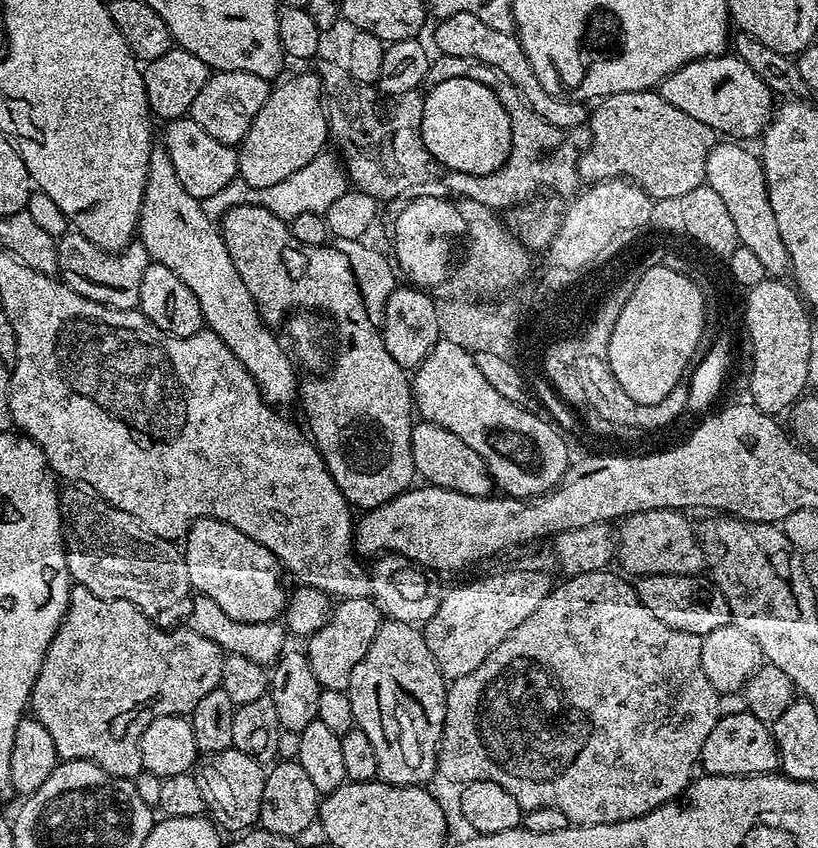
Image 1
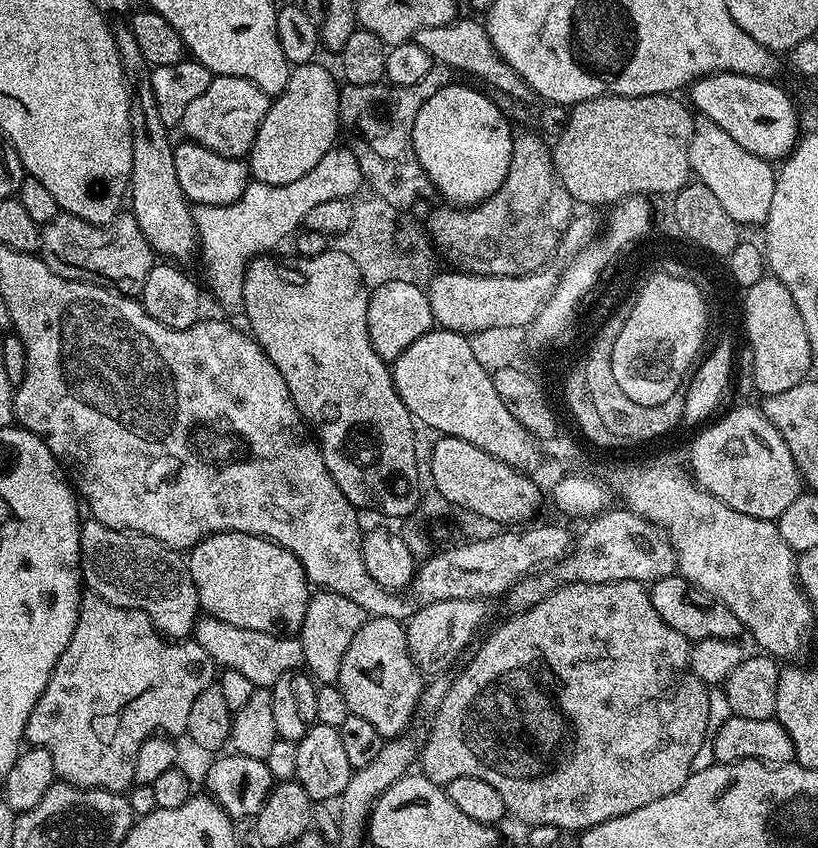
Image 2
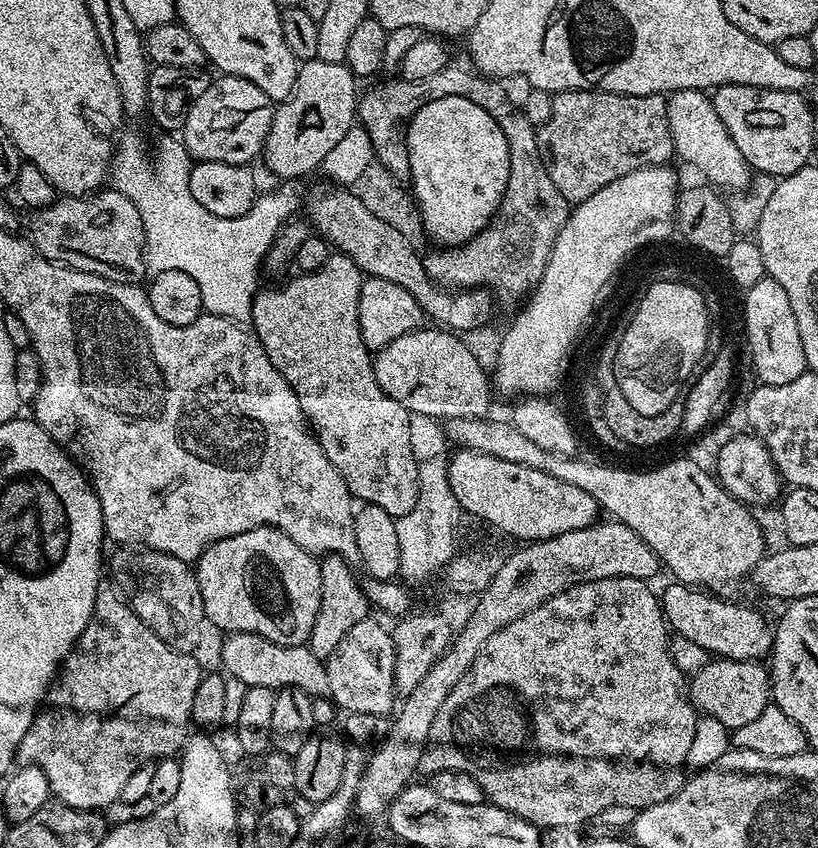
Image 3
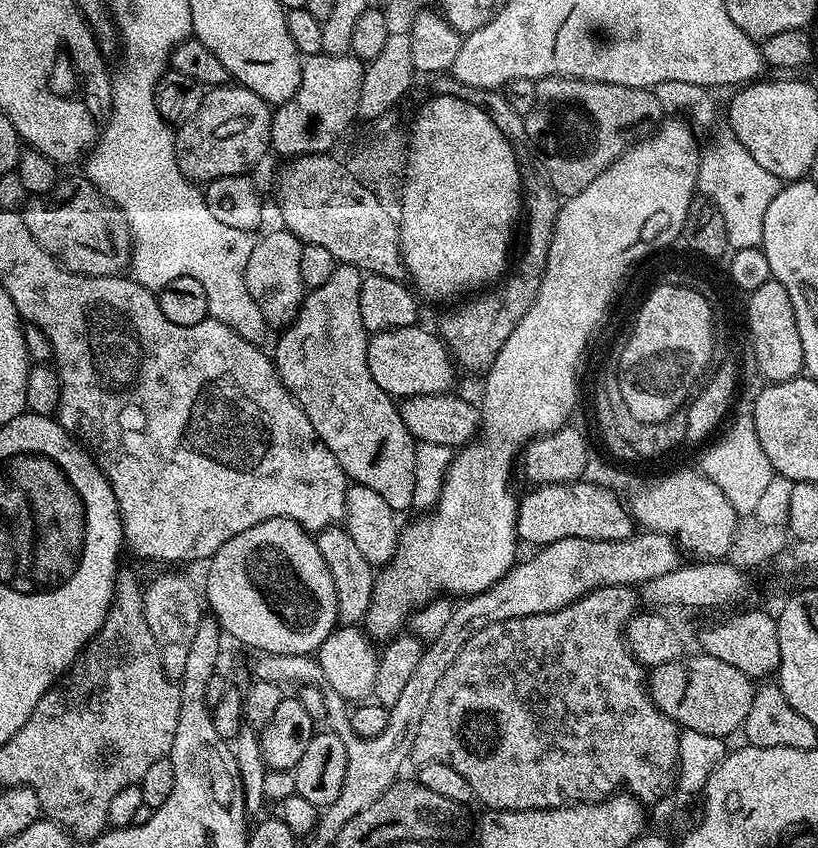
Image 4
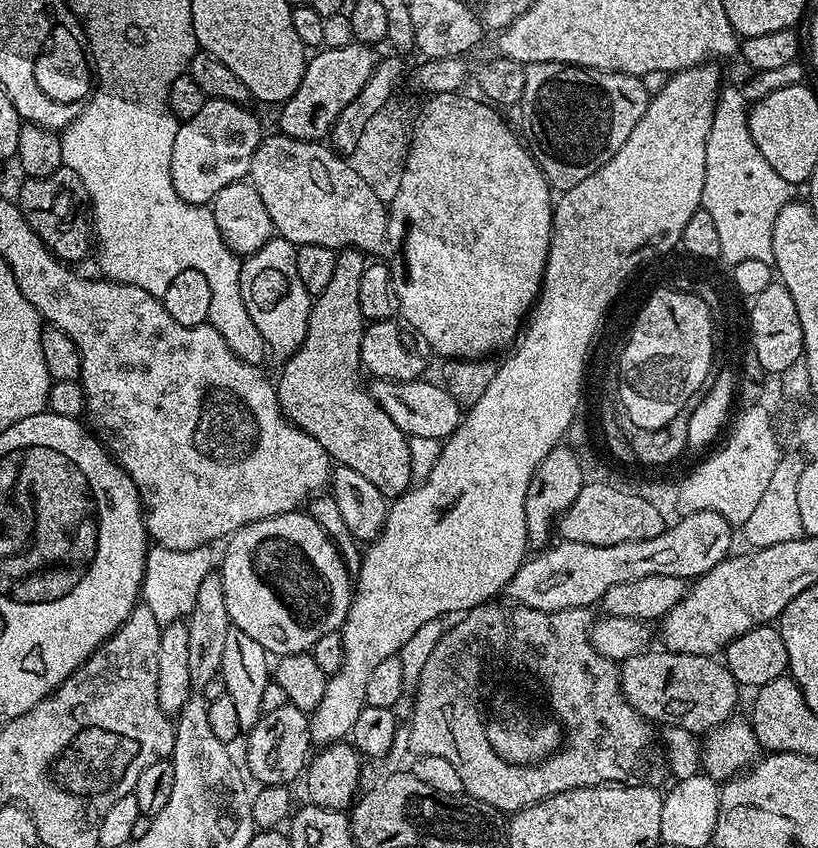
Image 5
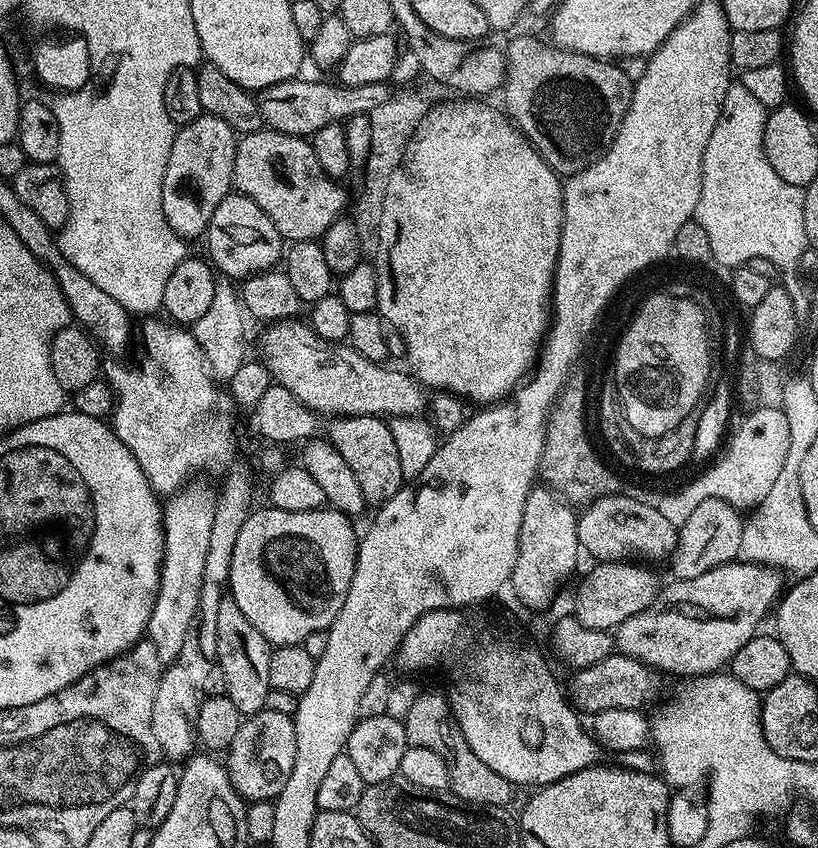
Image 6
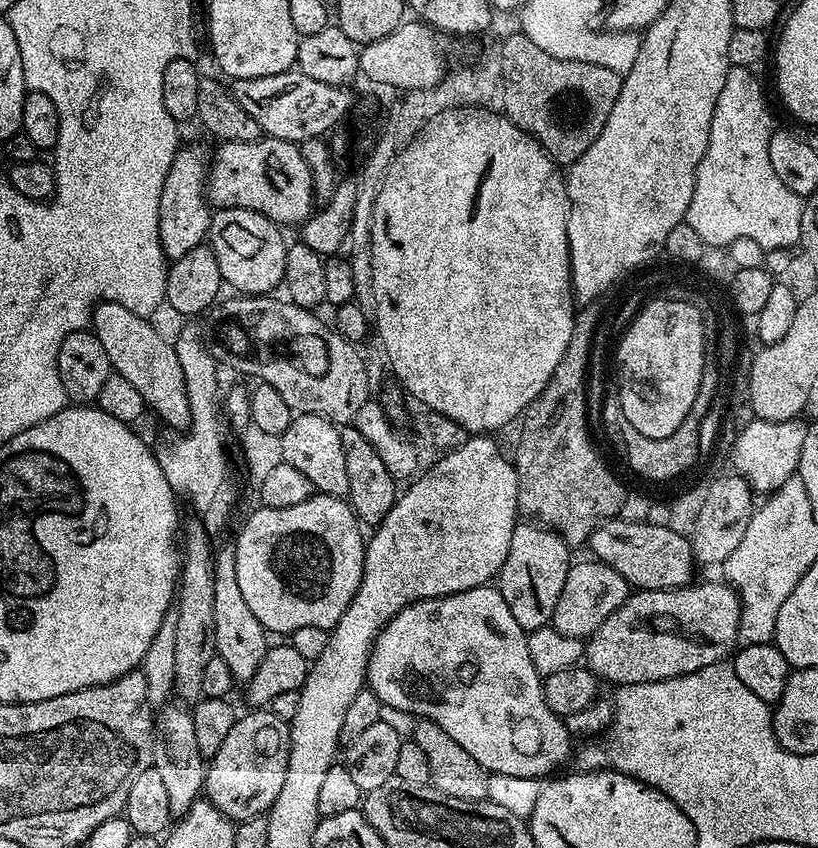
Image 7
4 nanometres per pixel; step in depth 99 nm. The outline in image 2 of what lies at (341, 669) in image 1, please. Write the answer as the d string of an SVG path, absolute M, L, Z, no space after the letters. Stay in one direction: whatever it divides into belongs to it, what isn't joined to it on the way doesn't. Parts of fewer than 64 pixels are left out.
M316 590L309 595L306 618L302 618L298 639L304 655L303 667L317 685L337 683L343 655L365 621L362 606L354 606L354 602L350 602L350 598L342 598L342 594Z

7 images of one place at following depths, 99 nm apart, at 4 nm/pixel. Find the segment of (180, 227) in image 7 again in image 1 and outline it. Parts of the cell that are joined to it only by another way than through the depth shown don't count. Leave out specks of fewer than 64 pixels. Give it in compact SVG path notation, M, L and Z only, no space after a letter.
M213 71L206 86L202 86L198 98L194 98L190 119L198 122L198 126L202 126L206 134L218 138L218 142L239 145L250 130L258 110L262 110L269 91L269 81L262 79L258 74Z

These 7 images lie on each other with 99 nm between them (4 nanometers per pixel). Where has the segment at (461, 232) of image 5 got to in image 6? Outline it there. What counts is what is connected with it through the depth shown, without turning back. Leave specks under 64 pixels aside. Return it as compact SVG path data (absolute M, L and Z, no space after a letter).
M484 98L452 99L456 100L444 100L441 104L436 102L431 105L427 119L416 132L417 136L415 133L411 137L401 164L390 175L382 202L378 237L380 253L374 257L378 278L376 308L384 317L385 325L404 339L407 367L425 389L452 392L473 405L491 406L505 399L533 371L544 337L548 335L552 318L552 283L556 277L560 235L564 225L564 190L561 177L540 157L538 150L499 107L496 109L494 105L488 104L492 102Z

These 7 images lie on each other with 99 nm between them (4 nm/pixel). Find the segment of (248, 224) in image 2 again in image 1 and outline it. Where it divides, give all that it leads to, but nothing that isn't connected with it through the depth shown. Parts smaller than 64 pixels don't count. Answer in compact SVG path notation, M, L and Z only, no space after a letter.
M321 154L314 157L302 170L290 174L282 182L277 182L275 186L265 188L251 188L246 183L241 183L240 196L241 204L261 204L266 210L270 210L279 220L291 222L298 214L303 212L318 212L324 214L332 202L341 198L344 192L349 191L350 181L348 173L341 161L335 155Z

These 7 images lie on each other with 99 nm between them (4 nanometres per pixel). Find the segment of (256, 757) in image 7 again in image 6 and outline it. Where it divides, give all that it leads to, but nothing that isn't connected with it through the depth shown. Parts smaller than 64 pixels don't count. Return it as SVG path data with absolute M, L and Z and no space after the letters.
M267 710L249 715L226 750L228 777L236 793L248 802L275 801L282 786L286 786L286 778L290 778L290 770L294 770L295 749L296 721L292 716Z

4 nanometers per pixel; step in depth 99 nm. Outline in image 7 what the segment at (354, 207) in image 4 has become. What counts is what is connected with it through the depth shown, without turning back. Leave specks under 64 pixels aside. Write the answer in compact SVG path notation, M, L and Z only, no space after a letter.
M264 136L254 142L223 142L219 145L220 149L215 149L212 157L212 166L208 170L208 198L209 201L217 209L222 208L245 208L246 210L254 210L255 212L261 212L266 218L270 218L277 224L277 226L285 226L284 224L296 224L295 226L303 225L304 221L312 215L314 211L314 199L312 190L311 170L306 164L305 159L300 153L299 143L290 140L279 140L273 136Z

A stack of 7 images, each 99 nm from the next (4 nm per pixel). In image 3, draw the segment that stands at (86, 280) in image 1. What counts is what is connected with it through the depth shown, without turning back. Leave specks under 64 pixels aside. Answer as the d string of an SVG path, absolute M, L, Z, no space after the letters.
M115 190L97 191L95 194L89 194L86 196L65 196L61 195L53 204L46 206L45 208L35 209L31 213L32 216L32 233L30 233L30 239L33 244L36 245L36 249L45 256L46 259L51 260L53 264L57 266L63 266L66 268L73 268L76 272L89 272L95 276L101 276L107 280L112 280L116 284L136 284L140 282L143 276L146 276L146 245L144 243L144 223L142 218L138 214L138 206L134 206L134 202L130 202L127 196L123 196L121 192Z

